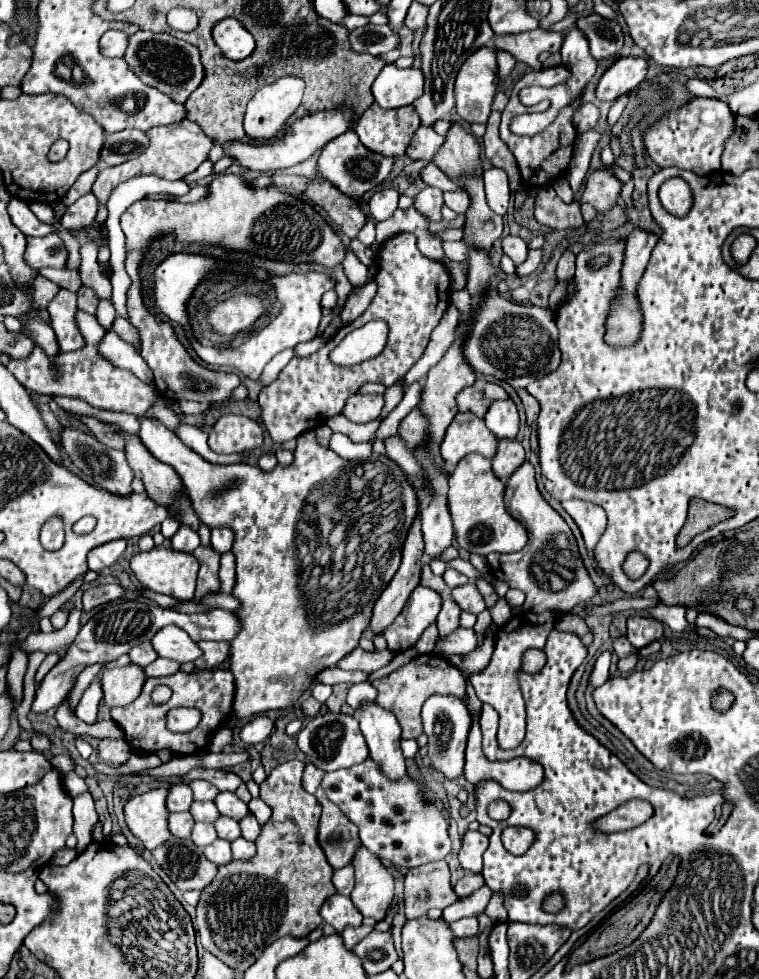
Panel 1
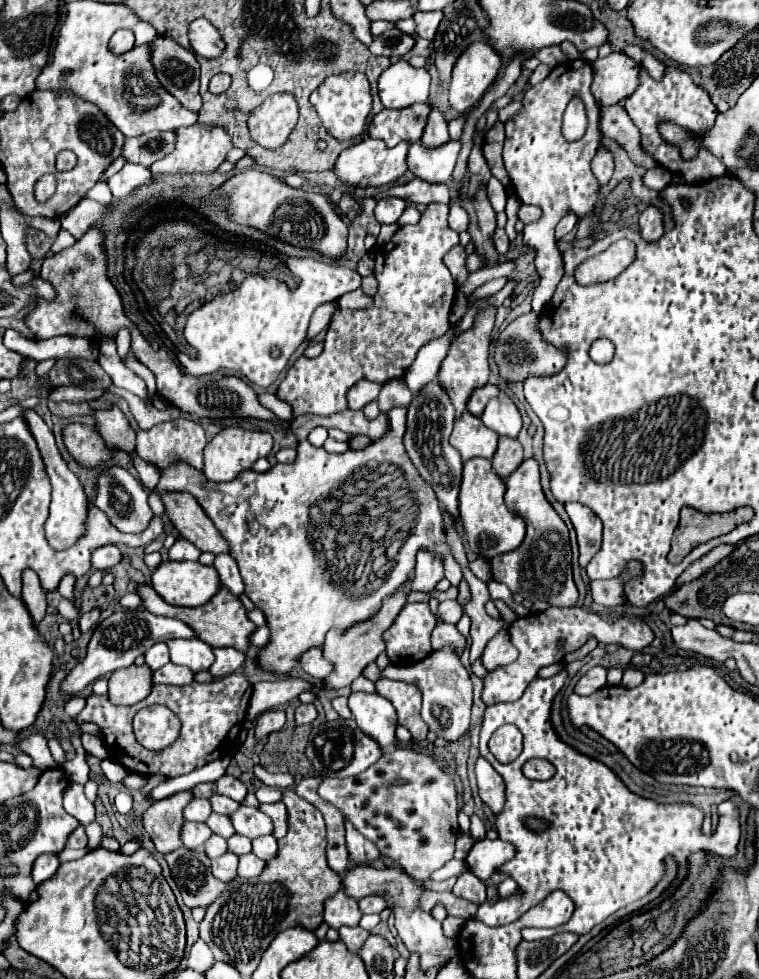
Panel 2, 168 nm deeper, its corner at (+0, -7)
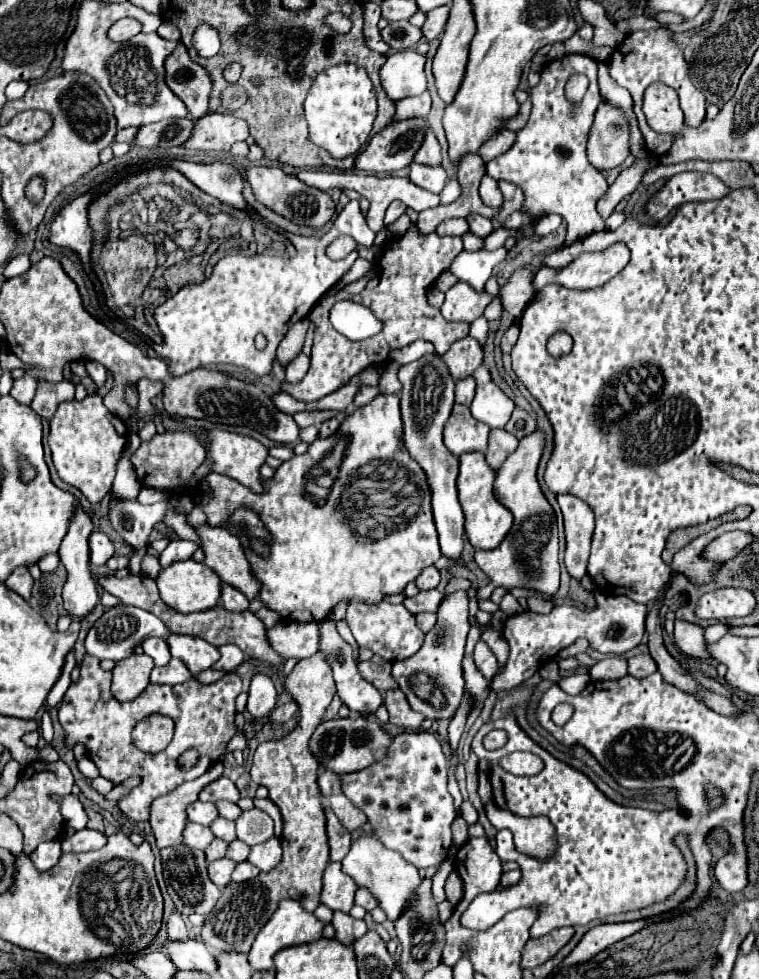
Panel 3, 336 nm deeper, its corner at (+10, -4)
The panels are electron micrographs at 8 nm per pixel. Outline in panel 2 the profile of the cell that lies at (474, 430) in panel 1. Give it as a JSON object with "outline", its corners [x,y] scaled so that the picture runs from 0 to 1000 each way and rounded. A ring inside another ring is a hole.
{"outline":[[[610,420],[610,424],[599,430],[592,450],[607,463],[607,469],[618,471],[623,467],[647,469],[655,459],[655,448],[657,444],[642,438],[631,426]]]}

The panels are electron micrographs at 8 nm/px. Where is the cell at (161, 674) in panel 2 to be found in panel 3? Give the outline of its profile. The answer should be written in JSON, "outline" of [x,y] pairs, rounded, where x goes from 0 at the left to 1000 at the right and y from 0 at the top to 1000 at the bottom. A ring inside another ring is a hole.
{"outline":[[[225,672],[223,678],[202,682],[199,686],[199,697],[207,697],[207,699],[238,699],[249,693],[252,693],[252,686],[233,672]]]}

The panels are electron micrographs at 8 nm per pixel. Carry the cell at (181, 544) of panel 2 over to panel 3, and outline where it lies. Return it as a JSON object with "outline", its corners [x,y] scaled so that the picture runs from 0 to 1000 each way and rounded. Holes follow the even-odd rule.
{"outline":[[[231,550],[223,554],[223,558],[212,564],[209,568],[209,574],[212,578],[223,578],[233,572],[249,572],[254,568],[254,564],[262,560],[260,554],[249,554],[249,552],[238,552],[238,550]]]}

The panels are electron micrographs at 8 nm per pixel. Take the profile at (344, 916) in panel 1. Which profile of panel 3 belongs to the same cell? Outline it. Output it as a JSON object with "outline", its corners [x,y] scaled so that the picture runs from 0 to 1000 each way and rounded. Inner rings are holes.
{"outline":[[[433,880],[426,895],[426,911],[423,911],[423,923],[436,927],[439,932],[460,932],[465,925],[468,915],[468,901],[462,895],[452,891],[449,880]]]}

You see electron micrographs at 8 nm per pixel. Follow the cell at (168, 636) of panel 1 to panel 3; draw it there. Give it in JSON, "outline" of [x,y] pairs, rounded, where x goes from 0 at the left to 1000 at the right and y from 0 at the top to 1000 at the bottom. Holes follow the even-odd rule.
{"outline":[[[225,648],[220,652],[223,666],[228,672],[238,674],[252,688],[260,688],[265,684],[273,684],[286,676],[289,666],[283,660],[270,656],[260,650],[241,650],[241,648]]]}

